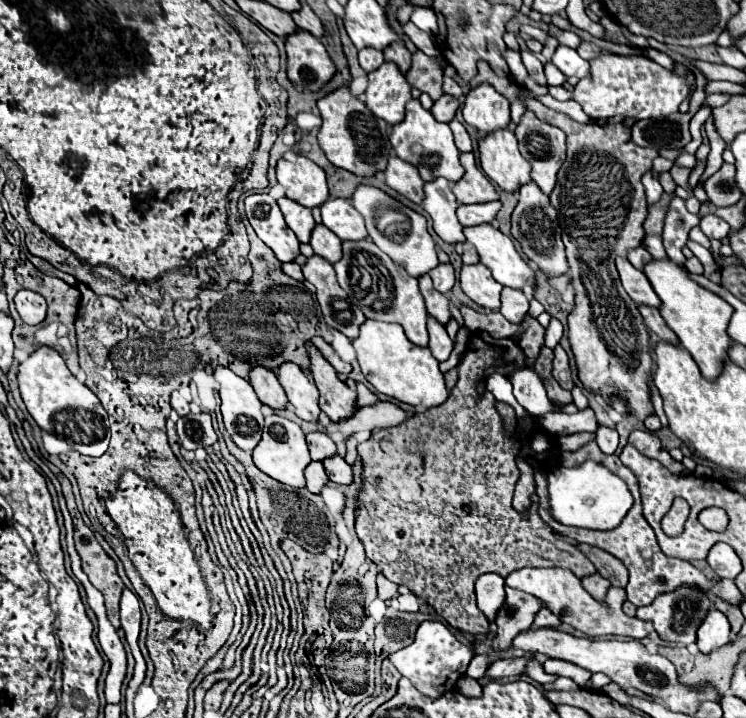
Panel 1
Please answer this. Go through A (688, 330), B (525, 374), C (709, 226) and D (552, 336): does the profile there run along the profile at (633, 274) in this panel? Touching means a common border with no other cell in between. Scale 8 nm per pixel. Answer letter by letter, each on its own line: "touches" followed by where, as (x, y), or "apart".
A: touches (652, 287)
B: apart
C: apart
D: apart

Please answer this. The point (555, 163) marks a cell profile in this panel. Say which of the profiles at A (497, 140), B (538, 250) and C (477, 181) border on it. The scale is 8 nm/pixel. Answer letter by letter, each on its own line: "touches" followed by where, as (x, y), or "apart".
A: touches (523, 156)
B: touches (539, 188)
C: apart

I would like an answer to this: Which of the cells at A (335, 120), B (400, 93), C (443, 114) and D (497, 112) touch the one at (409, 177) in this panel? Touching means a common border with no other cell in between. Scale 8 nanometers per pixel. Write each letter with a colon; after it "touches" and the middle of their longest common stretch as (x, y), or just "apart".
A: touches (387, 162)
B: apart
C: apart
D: apart

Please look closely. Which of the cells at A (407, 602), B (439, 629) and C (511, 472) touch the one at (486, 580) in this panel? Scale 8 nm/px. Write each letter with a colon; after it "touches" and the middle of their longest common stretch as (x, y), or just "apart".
A: apart
B: apart
C: touches (475, 594)

